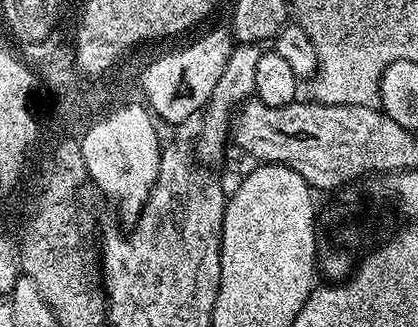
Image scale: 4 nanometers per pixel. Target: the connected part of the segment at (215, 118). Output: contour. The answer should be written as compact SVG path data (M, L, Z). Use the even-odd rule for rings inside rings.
M258 43L235 44L228 55L228 63L224 63L224 71L220 79L216 79L216 87L212 87L212 95L208 99L206 108L200 114L202 122L198 125L198 138L192 144L192 152L199 162L206 167L215 167L226 157L226 141L231 140L230 122L232 114L243 101L254 97L256 87L256 66L263 46Z

